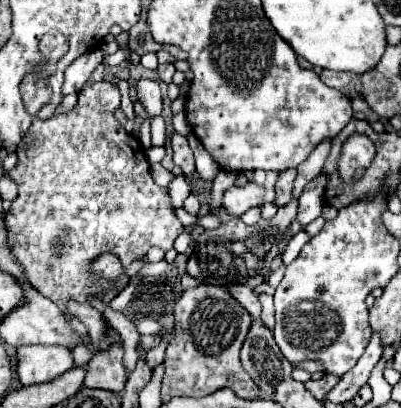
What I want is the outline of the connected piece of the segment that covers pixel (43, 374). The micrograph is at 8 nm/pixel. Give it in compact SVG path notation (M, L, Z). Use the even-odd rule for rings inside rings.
M19 346L17 376L23 386L51 382L73 368L73 354L63 346Z

